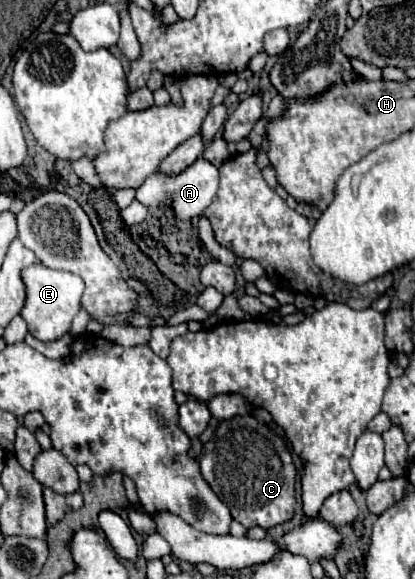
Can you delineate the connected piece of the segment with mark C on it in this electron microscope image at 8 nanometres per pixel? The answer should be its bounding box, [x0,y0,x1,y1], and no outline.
[200,417,296,529]

